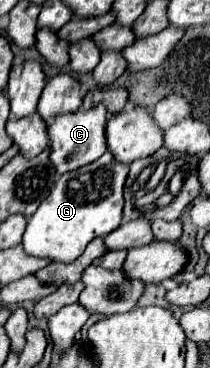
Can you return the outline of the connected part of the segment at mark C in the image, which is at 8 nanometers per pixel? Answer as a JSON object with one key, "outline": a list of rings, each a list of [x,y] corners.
{"outline":[[[98,104],[90,110],[76,110],[72,114],[56,114],[54,122],[48,126],[48,136],[52,140],[52,154],[50,160],[58,174],[64,174],[68,170],[76,170],[80,166],[86,166],[88,162],[94,162],[108,150],[106,146],[106,106]]]}

